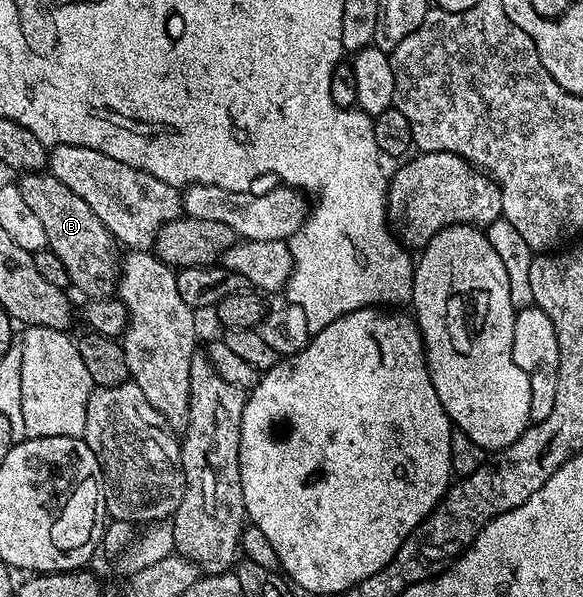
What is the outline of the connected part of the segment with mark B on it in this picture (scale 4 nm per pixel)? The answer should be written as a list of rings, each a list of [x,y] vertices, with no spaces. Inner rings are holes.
[[[49,172],[24,174],[17,179],[17,186],[33,214],[41,221],[46,233],[47,247],[60,256],[64,268],[68,268],[70,286],[86,294],[87,299],[108,298],[115,293],[120,277],[120,253],[114,237],[104,228],[100,216]]]

